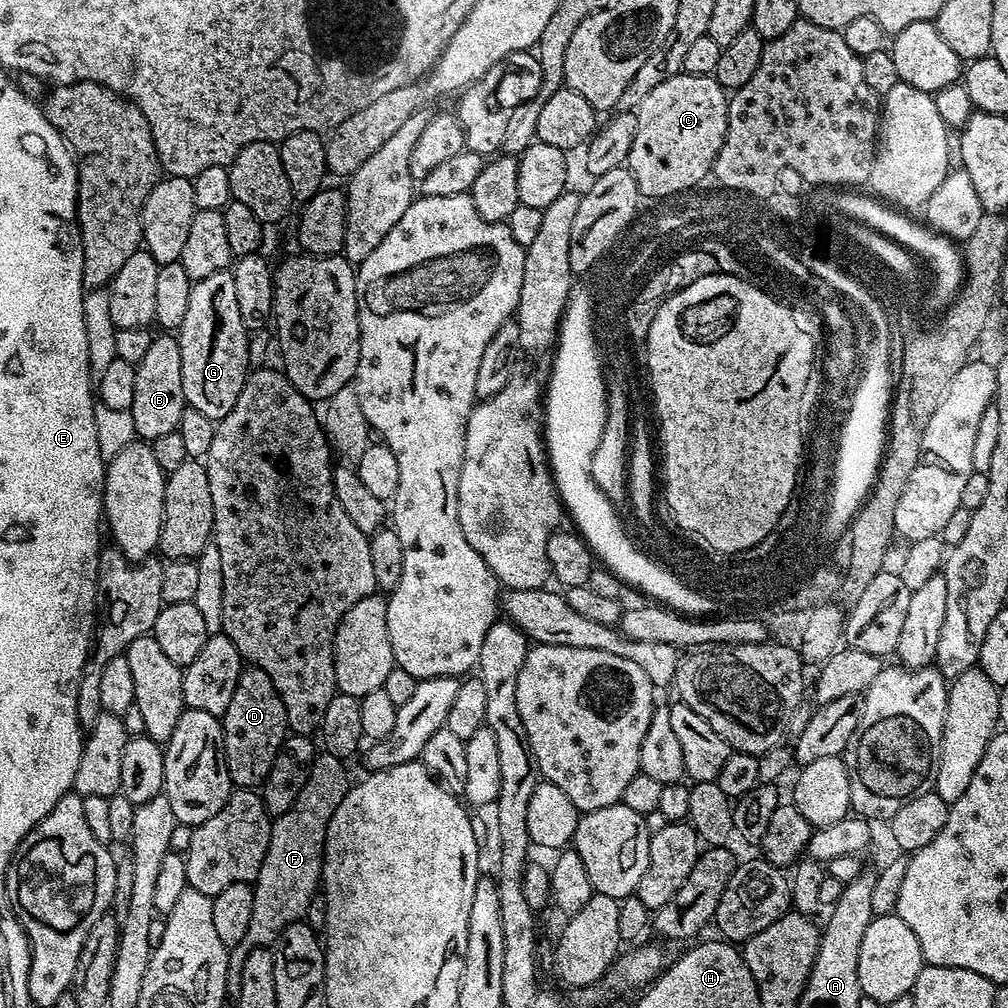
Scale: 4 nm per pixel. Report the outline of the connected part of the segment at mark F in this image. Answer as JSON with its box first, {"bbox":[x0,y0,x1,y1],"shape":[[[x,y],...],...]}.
{"bbox":[252,752,350,921],"shape":[[[325,752],[317,755],[301,794],[290,810],[275,819],[266,860],[262,862],[252,890],[256,916],[293,916],[299,921],[317,895],[322,884],[325,832],[334,810],[350,787],[343,764],[334,755]]]}

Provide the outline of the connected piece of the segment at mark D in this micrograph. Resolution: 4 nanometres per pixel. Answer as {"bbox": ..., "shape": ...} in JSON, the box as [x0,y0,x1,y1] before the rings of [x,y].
{"bbox":[222,666,288,789],"shape":[[[255,666],[241,671],[234,698],[226,706],[222,717],[224,726],[224,757],[228,763],[228,773],[236,788],[259,789],[268,777],[270,766],[286,735],[288,719],[284,713],[284,703],[274,690],[274,682],[265,672]]]}

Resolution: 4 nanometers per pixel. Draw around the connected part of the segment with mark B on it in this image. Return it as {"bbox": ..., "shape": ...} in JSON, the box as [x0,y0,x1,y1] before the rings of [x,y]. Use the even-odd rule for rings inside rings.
{"bbox":[131,334,186,442],"shape":[[[160,334],[150,342],[150,350],[136,365],[134,378],[134,402],[131,414],[134,420],[136,436],[145,442],[162,438],[162,434],[170,434],[180,427],[182,410],[186,406],[182,390],[182,354],[180,341],[175,335]]]}

